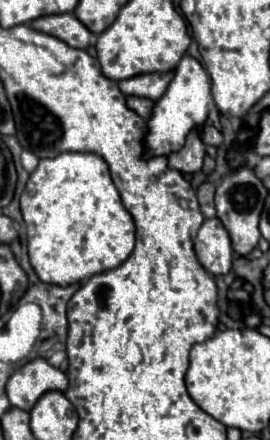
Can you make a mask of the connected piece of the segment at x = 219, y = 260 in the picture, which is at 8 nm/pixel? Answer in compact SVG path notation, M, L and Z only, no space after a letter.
M207 218L195 238L195 254L203 268L213 274L227 274L233 262L233 248L225 226L219 218Z

